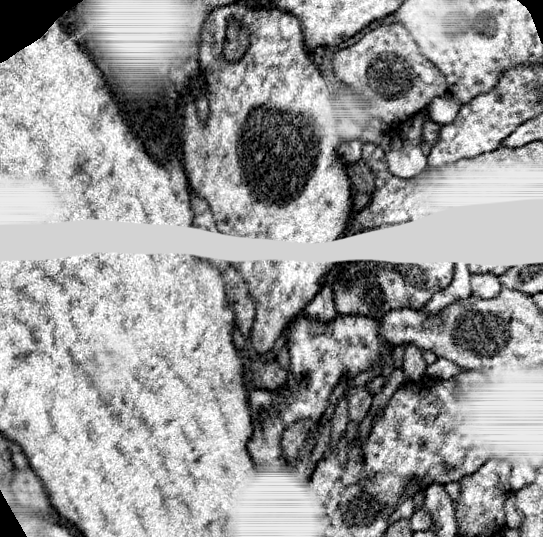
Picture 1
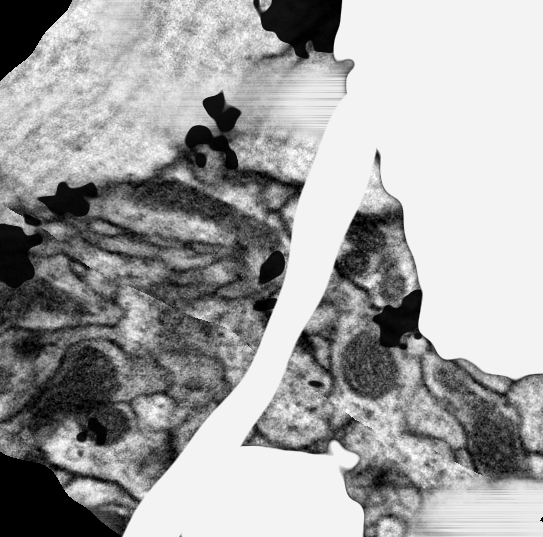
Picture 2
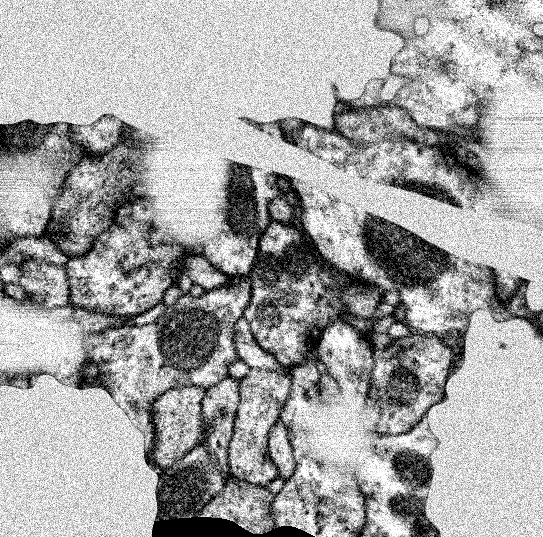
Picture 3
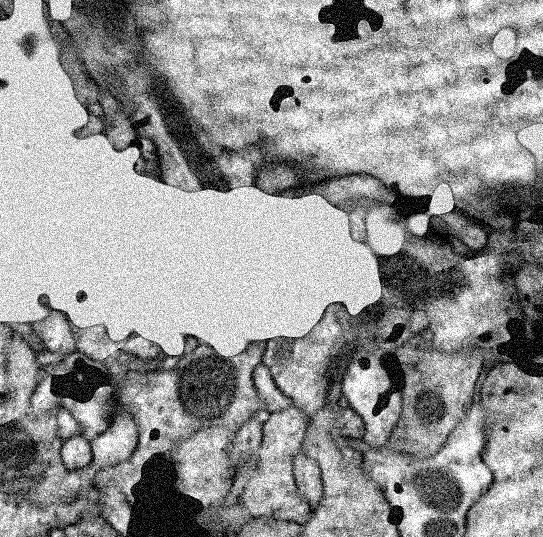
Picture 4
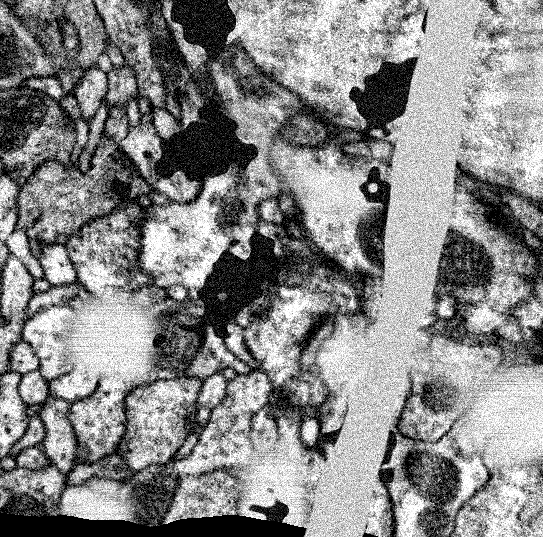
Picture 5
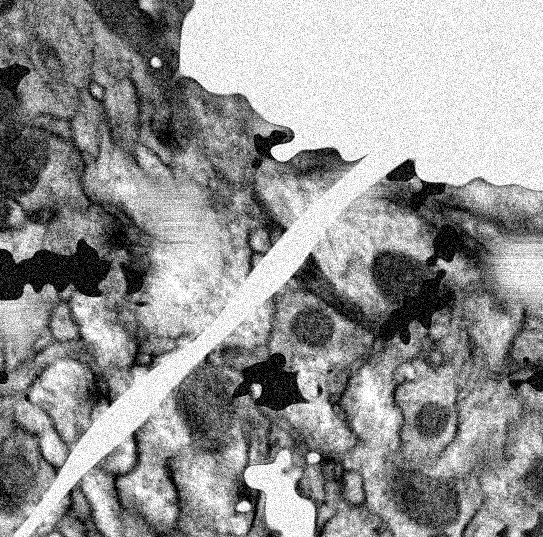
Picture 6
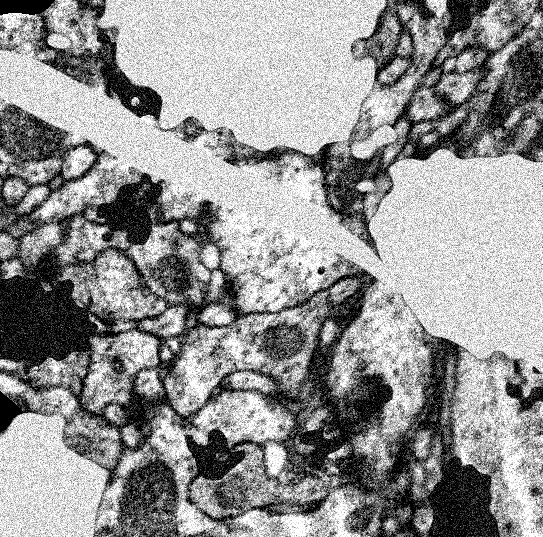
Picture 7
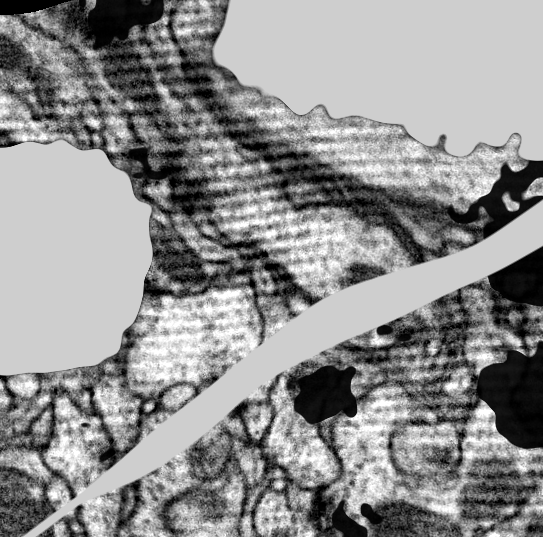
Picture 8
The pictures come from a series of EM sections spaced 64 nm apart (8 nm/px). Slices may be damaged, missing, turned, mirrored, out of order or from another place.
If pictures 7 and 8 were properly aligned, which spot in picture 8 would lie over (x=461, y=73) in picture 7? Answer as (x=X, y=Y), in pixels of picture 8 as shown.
(x=108, y=132)

